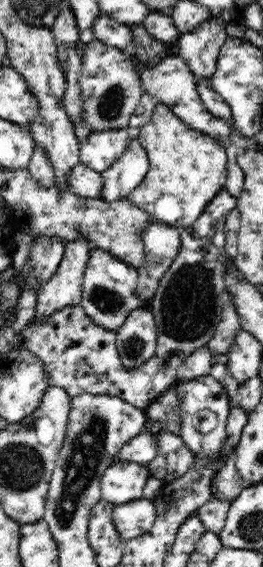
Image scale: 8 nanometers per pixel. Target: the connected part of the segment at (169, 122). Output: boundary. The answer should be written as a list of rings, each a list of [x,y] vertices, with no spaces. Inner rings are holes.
[[[157,104],[149,123],[134,132],[149,156],[149,171],[144,181],[128,196],[135,205],[149,212],[152,219],[182,229],[204,212],[207,204],[225,187],[227,155],[225,147],[185,125],[167,105]]]

